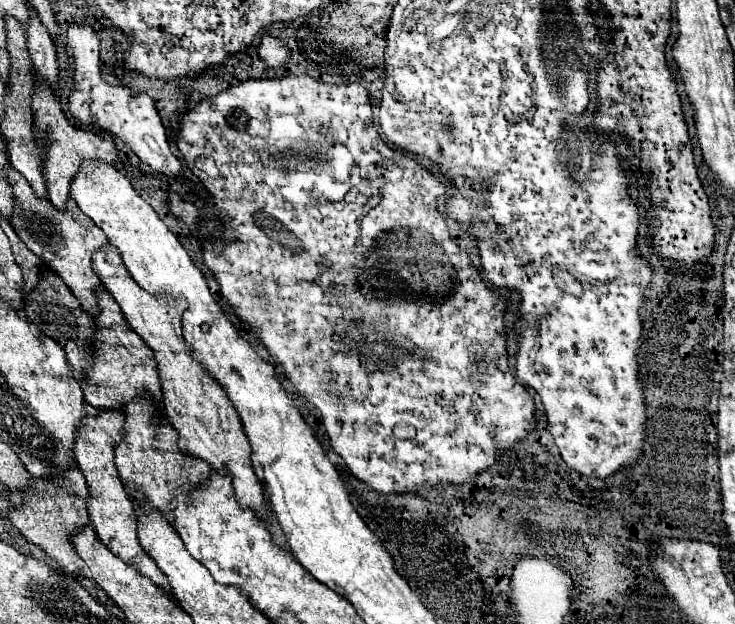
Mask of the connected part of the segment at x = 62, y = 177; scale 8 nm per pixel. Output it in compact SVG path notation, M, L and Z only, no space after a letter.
M36 82L36 92L34 92L34 116L36 116L36 126L40 128L40 138L48 138L50 146L48 146L48 158L46 158L46 180L48 180L48 196L50 202L58 208L58 210L66 210L66 200L70 196L70 186L74 182L74 176L78 174L78 170L82 168L84 160L102 160L110 166L118 166L120 156L118 150L112 142L110 134L96 134L90 130L82 130L80 126L72 126L70 122L66 122L64 112L60 110L60 104L56 100L56 96L48 90L46 84Z

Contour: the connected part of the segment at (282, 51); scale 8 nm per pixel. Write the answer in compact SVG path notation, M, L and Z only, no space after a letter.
M264 34L262 42L260 42L260 48L258 48L258 54L272 68L282 66L290 58L288 48L278 38L274 38L272 34Z

